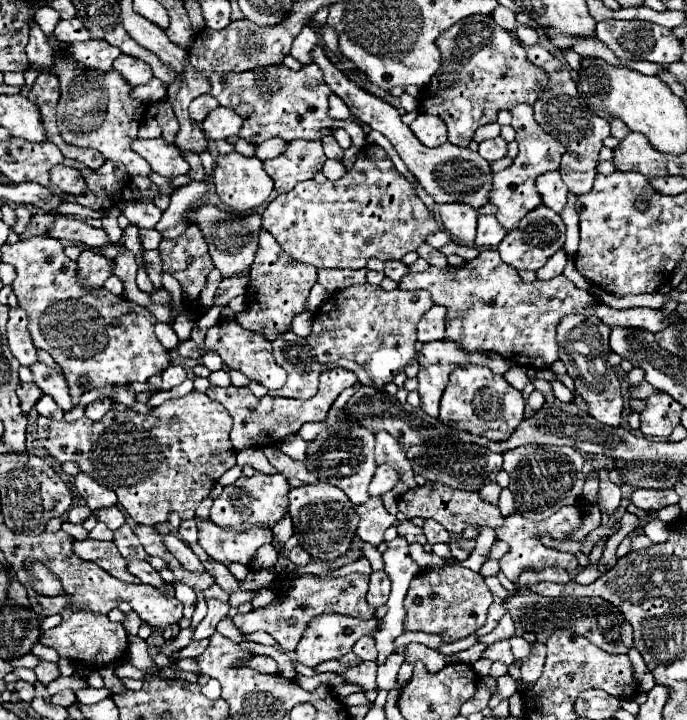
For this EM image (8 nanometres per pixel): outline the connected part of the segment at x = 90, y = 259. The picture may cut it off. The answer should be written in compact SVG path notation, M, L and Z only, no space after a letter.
M85 248L77 260L79 264L79 280L87 284L87 288L99 288L111 276L111 260L97 254L91 248Z

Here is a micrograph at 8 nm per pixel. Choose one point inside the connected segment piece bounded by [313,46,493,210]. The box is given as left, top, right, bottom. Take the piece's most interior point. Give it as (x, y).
(448, 174)

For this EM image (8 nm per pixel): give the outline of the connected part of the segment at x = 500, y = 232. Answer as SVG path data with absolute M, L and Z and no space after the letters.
M479 214L479 226L477 226L477 238L475 244L481 248L497 248L497 244L505 238L507 230L499 224L495 216Z

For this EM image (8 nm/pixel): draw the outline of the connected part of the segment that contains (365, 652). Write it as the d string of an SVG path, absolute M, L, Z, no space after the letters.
M361 638L355 642L353 652L361 658L361 660L377 660L377 650L375 650L375 642L373 638Z

